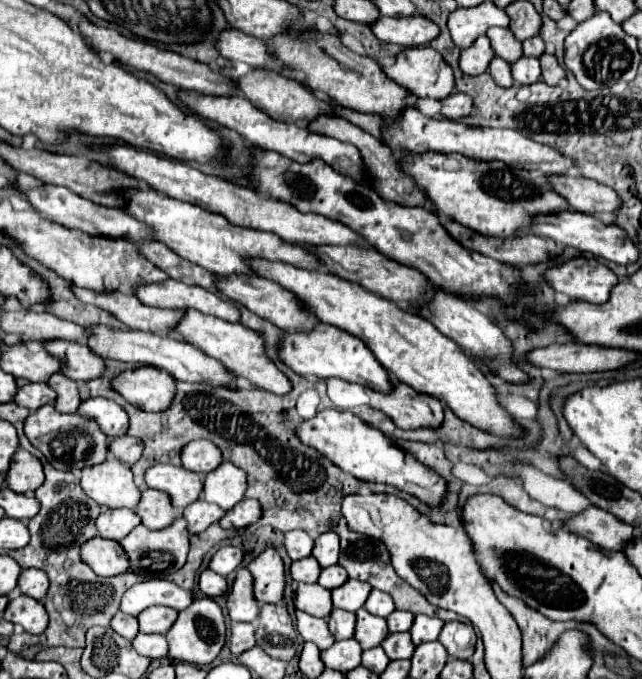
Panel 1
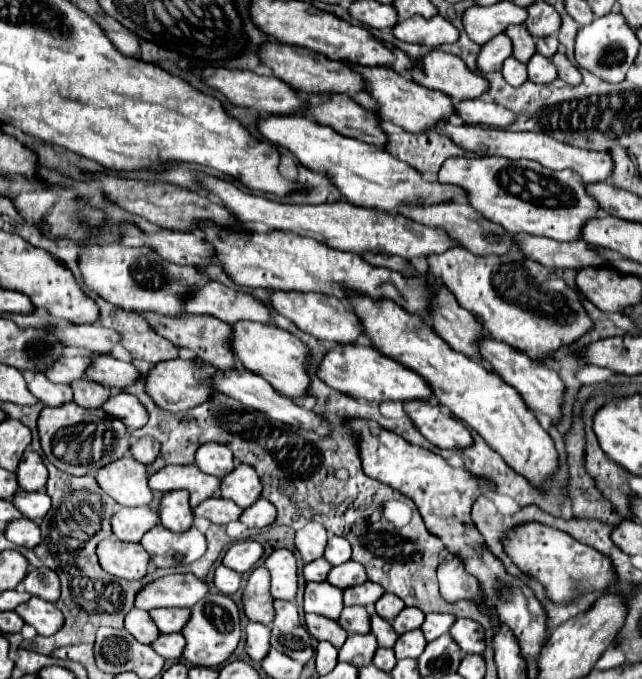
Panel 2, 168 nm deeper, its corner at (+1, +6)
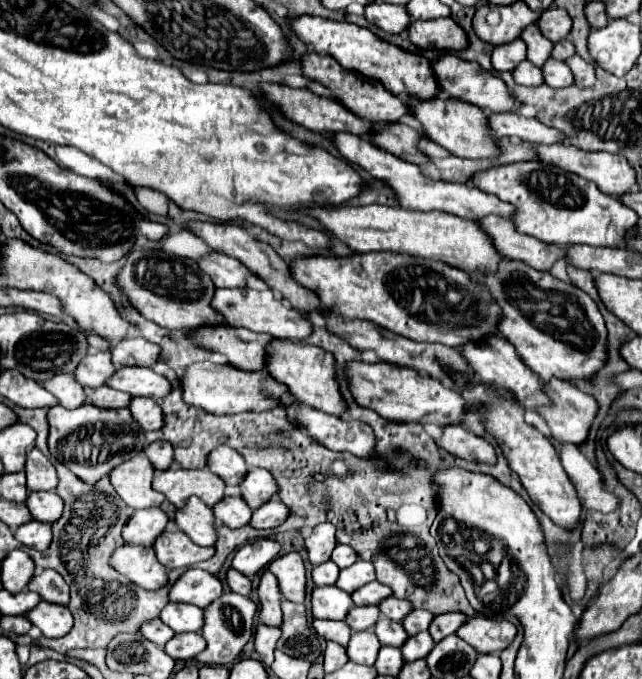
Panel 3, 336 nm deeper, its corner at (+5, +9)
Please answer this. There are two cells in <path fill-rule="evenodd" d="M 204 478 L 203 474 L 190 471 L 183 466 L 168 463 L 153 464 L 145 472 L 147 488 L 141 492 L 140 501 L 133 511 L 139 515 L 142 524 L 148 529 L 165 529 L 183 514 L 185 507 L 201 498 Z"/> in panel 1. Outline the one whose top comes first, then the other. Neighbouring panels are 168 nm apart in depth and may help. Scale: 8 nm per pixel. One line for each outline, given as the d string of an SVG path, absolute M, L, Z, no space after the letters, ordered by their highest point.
M168 463L153 464L145 472L145 484L149 489L168 493L172 505L182 515L184 508L201 498L205 476Z
M149 488L141 492L140 501L133 511L139 515L142 524L151 530L165 529L180 516L168 493Z

